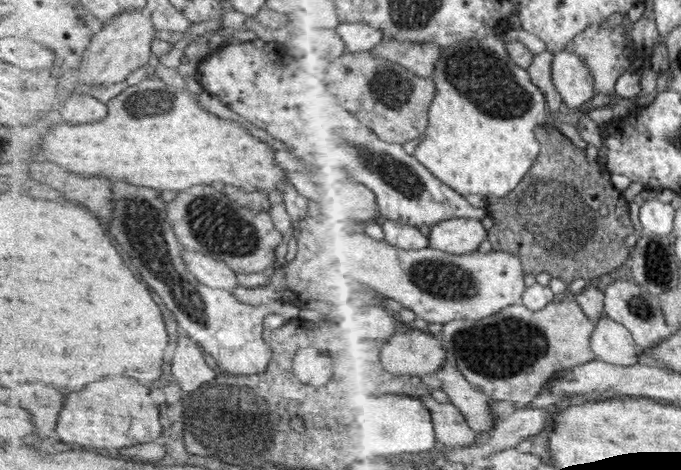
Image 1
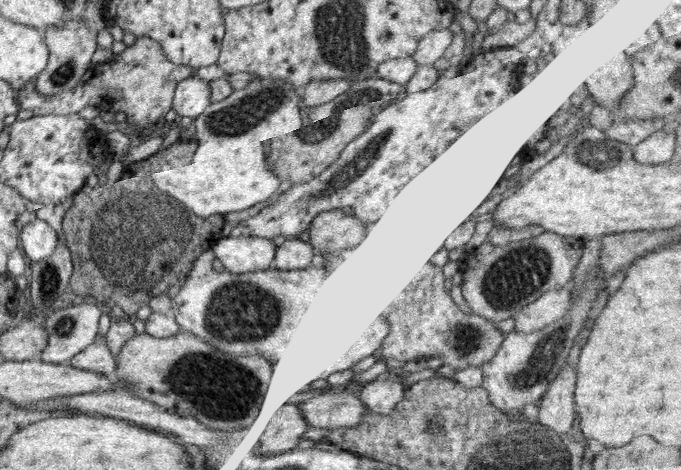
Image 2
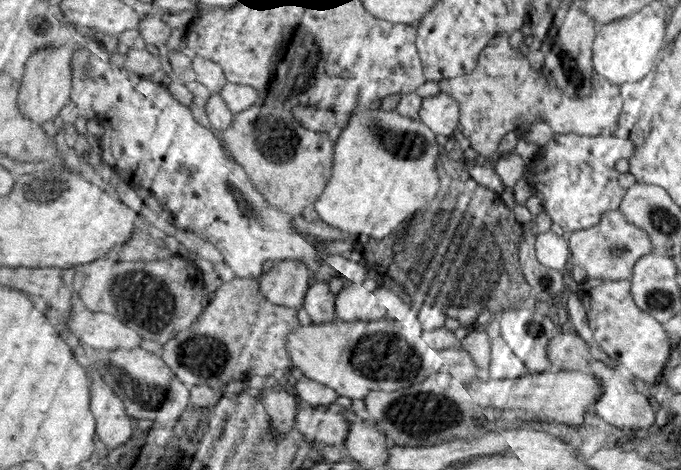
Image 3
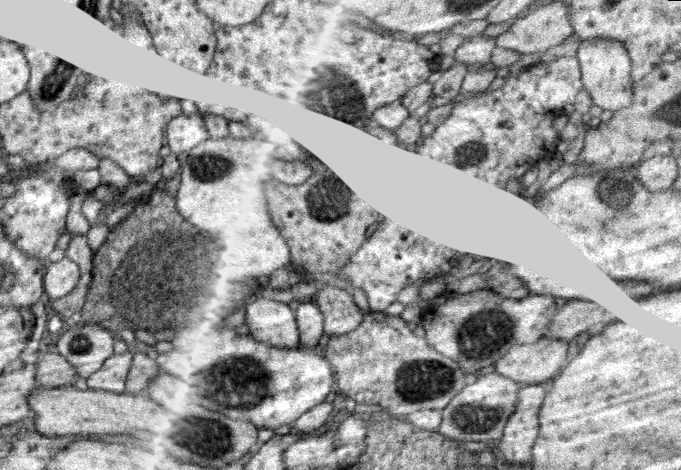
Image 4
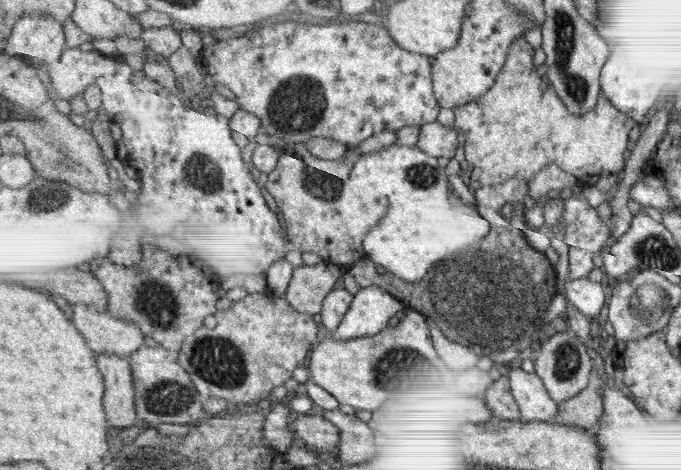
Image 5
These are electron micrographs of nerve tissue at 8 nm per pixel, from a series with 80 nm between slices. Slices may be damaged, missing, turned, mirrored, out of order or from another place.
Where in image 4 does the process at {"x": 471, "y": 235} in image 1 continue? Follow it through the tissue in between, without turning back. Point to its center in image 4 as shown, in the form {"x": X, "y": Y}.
{"x": 271, "y": 322}

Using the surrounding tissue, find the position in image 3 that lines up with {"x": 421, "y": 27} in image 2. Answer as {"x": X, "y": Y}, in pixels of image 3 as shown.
{"x": 215, "y": 50}

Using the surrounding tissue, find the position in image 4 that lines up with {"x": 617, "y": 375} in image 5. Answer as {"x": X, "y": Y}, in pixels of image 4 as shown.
{"x": 28, "y": 344}

